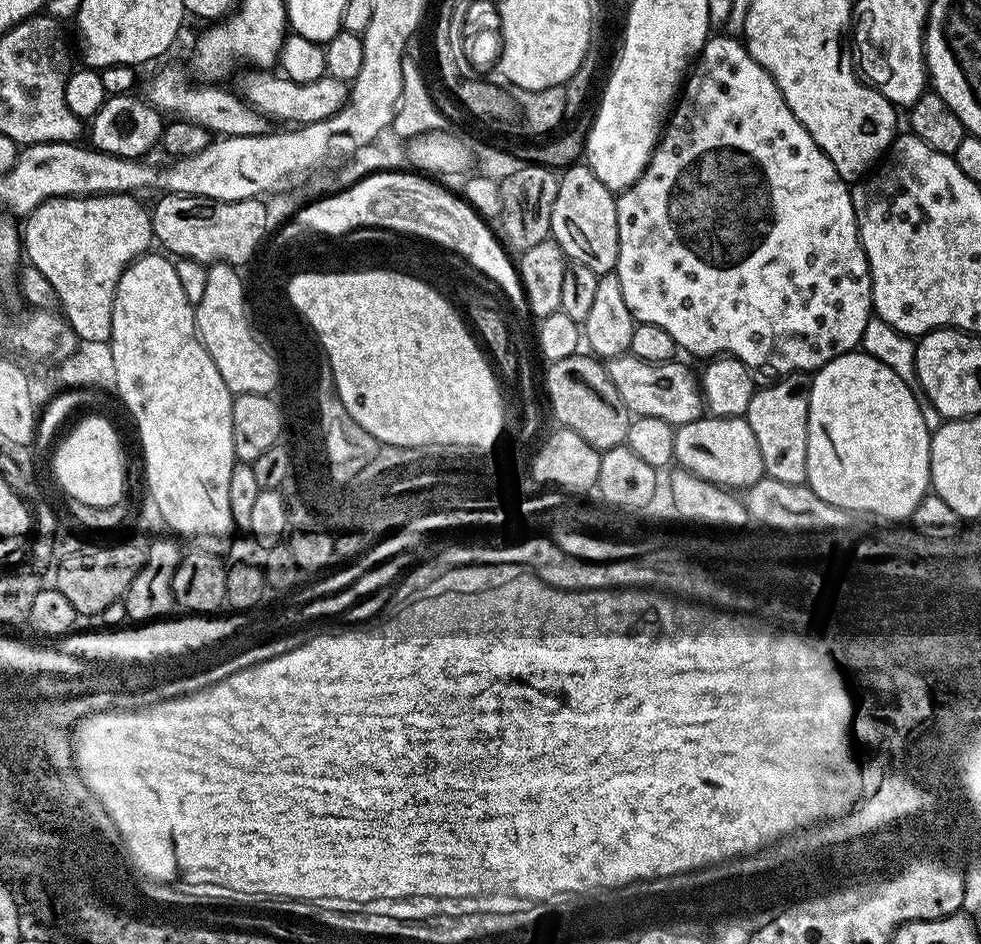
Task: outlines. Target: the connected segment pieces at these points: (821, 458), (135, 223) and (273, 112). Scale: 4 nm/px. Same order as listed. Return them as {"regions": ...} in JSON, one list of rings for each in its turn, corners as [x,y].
{"regions":[[[[853,350],[826,362],[816,369],[810,383],[806,484],[830,506],[846,508],[853,514],[869,512],[884,520],[911,521],[918,502],[930,492],[927,463],[932,441],[913,385],[902,382],[886,362],[878,362],[878,358],[863,350]]],[[[115,192],[109,196],[59,196],[53,200],[42,202],[32,211],[22,224],[22,252],[26,257],[27,263],[33,264],[38,270],[42,270],[42,274],[46,274],[46,279],[50,281],[50,286],[54,286],[54,290],[60,299],[60,308],[68,325],[74,330],[77,341],[85,340],[86,342],[102,342],[109,343],[112,339],[112,315],[114,314],[114,294],[118,290],[118,282],[122,278],[122,274],[133,264],[139,256],[145,255],[149,251],[148,247],[153,247],[154,237],[152,234],[152,218],[147,207],[143,208],[139,204],[137,197],[132,194]]],[[[248,70],[245,72],[248,73],[240,80],[239,95],[251,108],[258,109],[261,114],[273,122],[285,120],[288,123],[285,125],[288,126],[322,122],[326,118],[338,114],[338,110],[342,110],[348,102],[349,85],[345,81],[327,74],[314,82],[299,84],[272,70]]]]}

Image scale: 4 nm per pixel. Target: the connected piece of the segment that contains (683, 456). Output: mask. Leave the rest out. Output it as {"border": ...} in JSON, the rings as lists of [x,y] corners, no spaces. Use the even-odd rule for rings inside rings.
{"border":[[[705,414],[699,420],[686,422],[676,428],[674,438],[675,463],[685,472],[692,472],[698,478],[709,480],[729,490],[745,490],[765,477],[762,450],[758,450],[758,438],[750,430],[744,416],[713,416]]]}

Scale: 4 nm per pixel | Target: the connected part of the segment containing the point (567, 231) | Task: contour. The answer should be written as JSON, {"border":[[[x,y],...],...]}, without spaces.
{"border":[[[587,163],[571,164],[559,173],[558,198],[554,198],[550,226],[551,239],[556,241],[571,263],[590,266],[590,270],[598,274],[615,273],[620,253],[616,196]]]}

